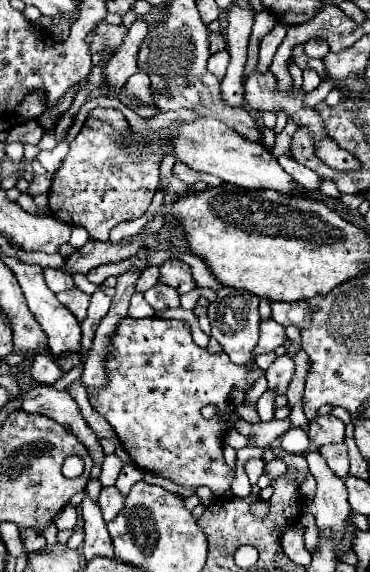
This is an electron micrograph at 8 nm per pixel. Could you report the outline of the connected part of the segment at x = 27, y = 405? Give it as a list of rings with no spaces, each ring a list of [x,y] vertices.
[[[39,385],[37,389],[29,389],[27,393],[23,393],[23,411],[41,413],[61,425],[67,425],[67,429],[89,449],[93,461],[103,463],[105,455],[99,445],[99,439],[87,427],[77,403],[67,391],[55,391],[49,385]]]

